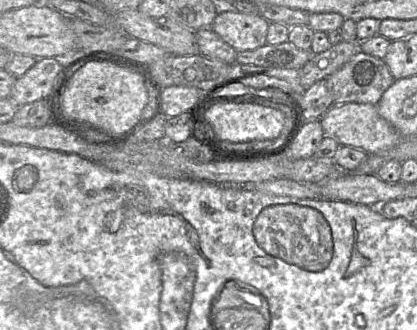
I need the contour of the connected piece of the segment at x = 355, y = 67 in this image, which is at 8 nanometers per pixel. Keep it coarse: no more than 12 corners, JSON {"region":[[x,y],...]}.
{"region":[[359,51],[325,80],[333,105],[376,105],[395,79]]}

